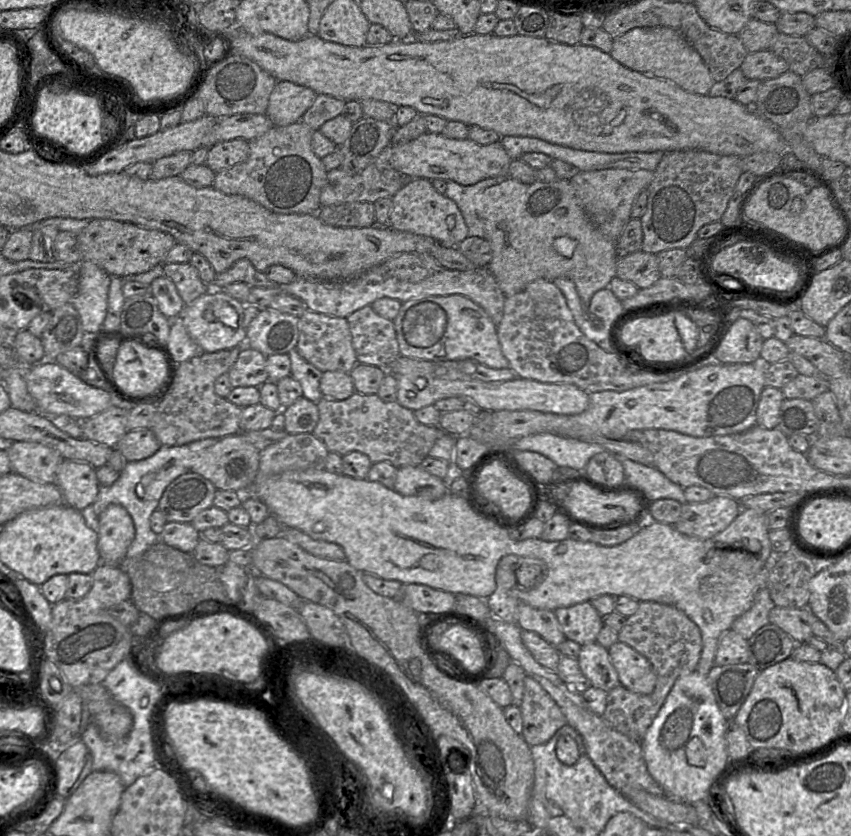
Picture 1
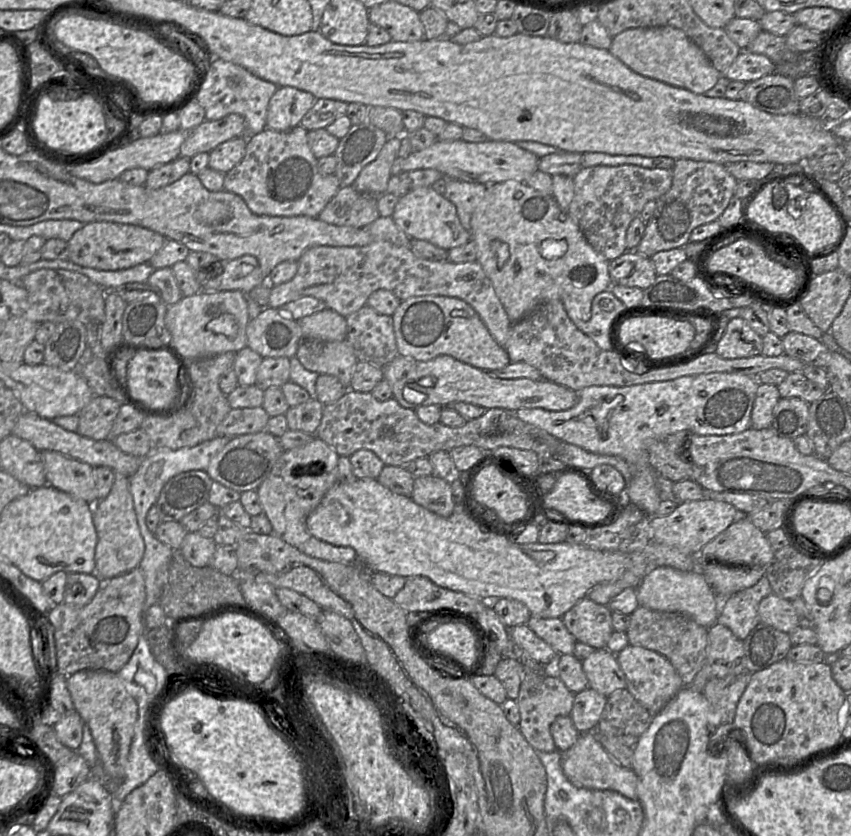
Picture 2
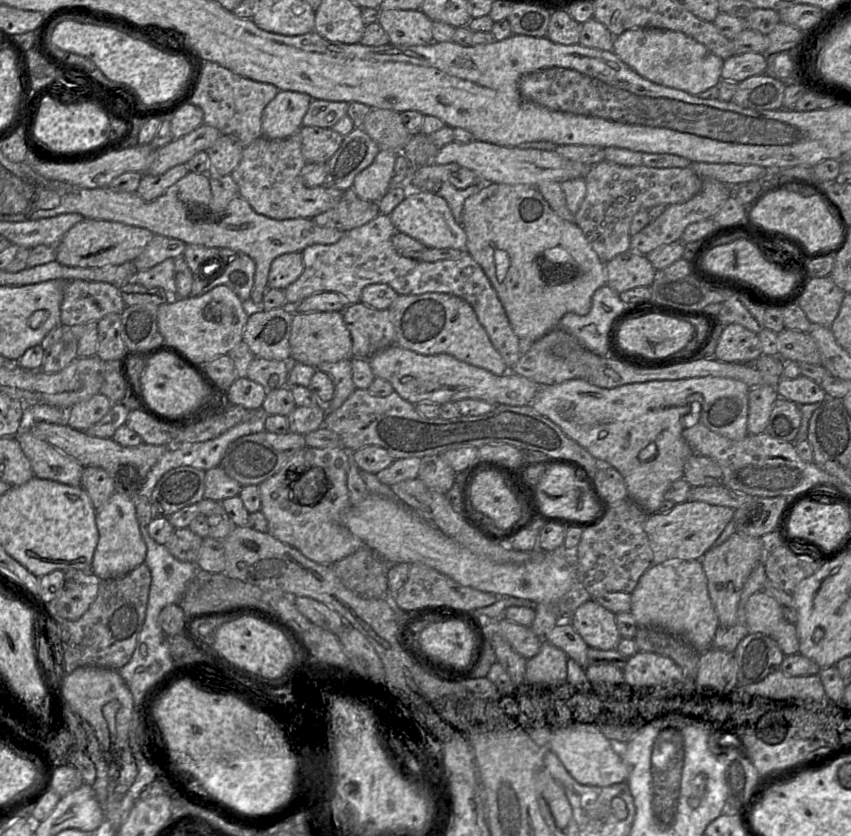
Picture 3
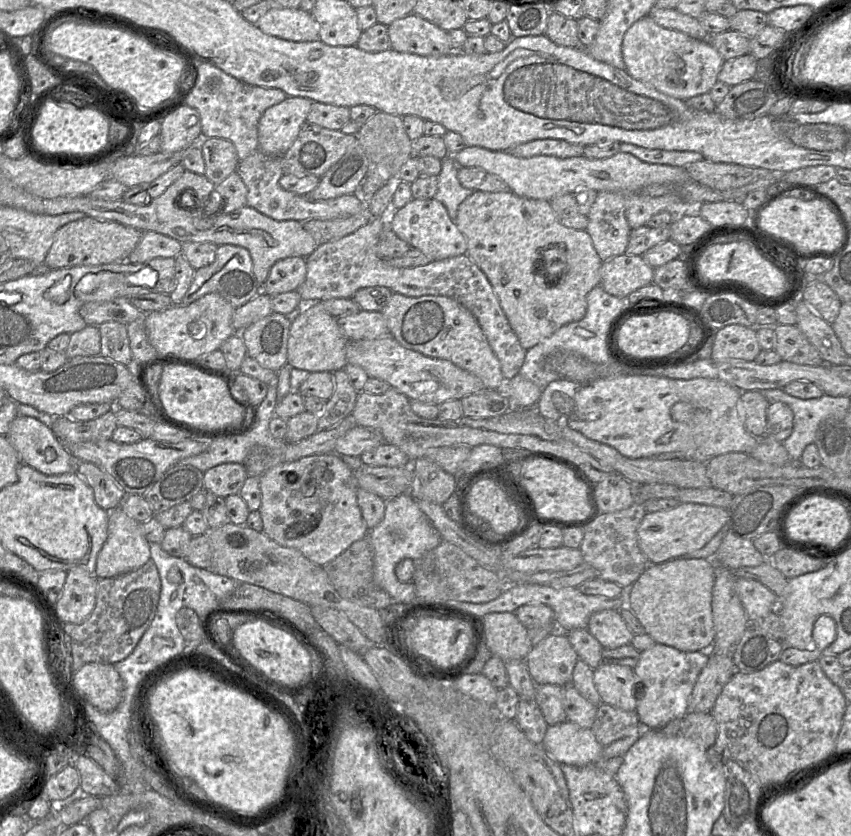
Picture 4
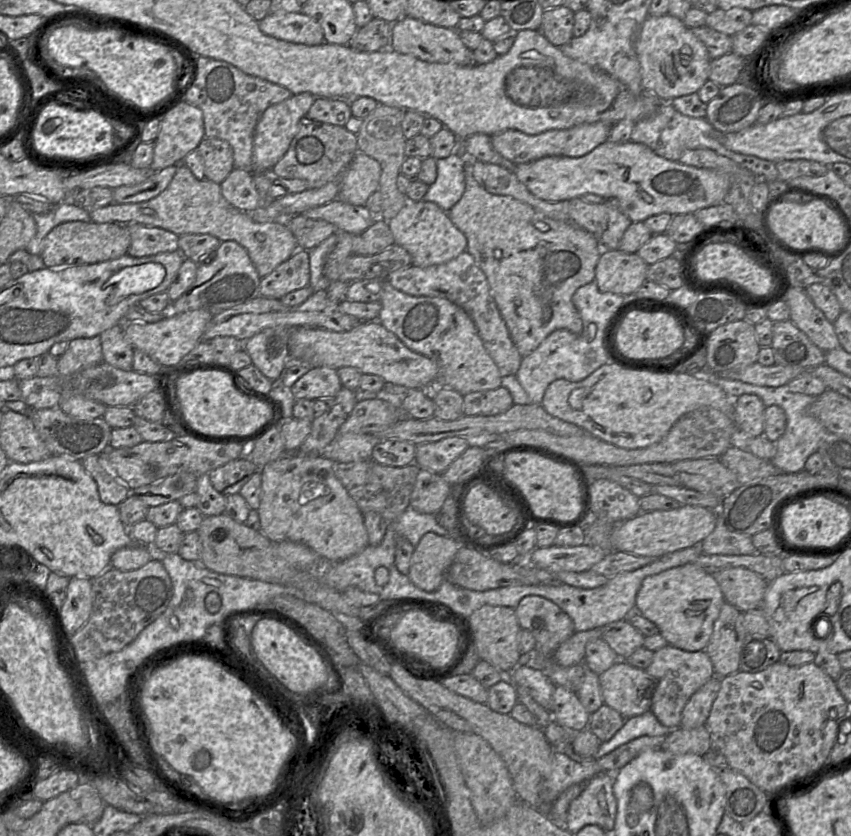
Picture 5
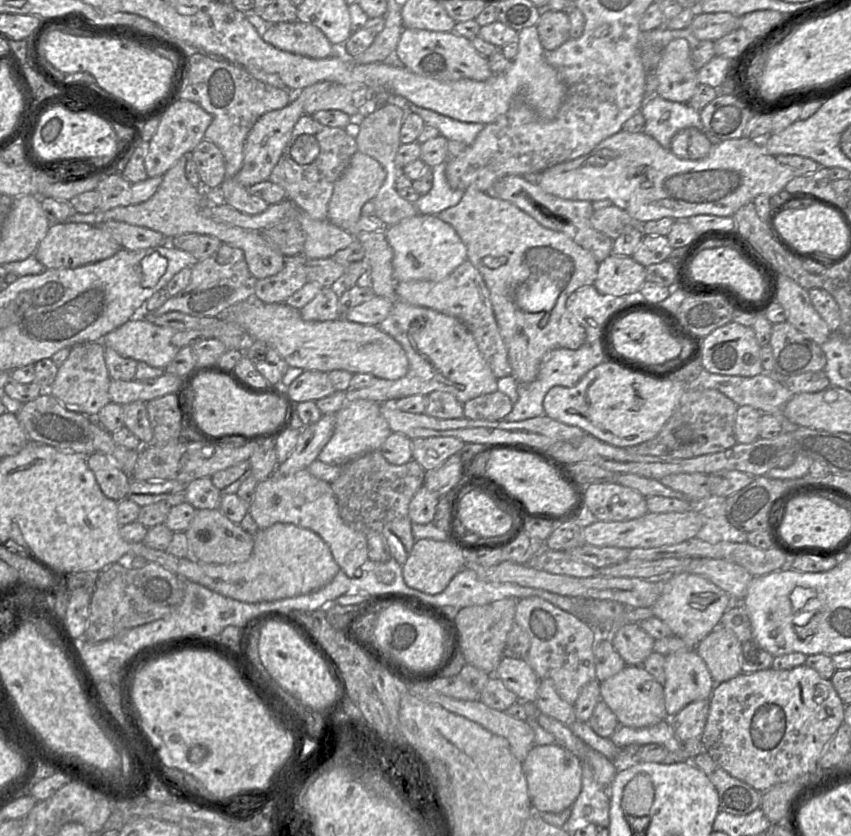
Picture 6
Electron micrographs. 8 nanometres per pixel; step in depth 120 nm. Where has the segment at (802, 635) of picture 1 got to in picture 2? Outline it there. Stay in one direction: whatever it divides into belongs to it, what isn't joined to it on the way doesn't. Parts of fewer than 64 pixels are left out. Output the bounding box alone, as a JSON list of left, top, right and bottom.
[758,593,799,633]

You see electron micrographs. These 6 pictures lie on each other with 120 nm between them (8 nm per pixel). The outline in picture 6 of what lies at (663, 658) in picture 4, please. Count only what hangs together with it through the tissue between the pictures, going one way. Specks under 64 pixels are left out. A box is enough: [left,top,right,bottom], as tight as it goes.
[663,649,715,718]

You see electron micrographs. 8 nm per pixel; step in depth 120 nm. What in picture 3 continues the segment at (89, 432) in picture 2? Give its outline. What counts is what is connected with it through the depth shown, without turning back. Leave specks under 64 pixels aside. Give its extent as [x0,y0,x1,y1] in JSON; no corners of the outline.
[66,393,112,431]

